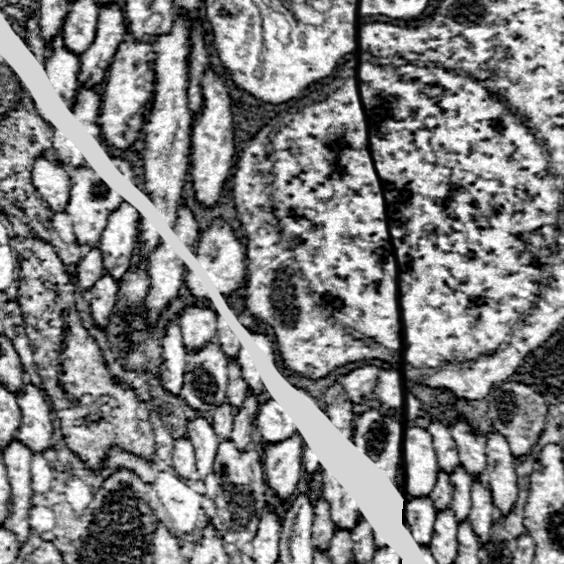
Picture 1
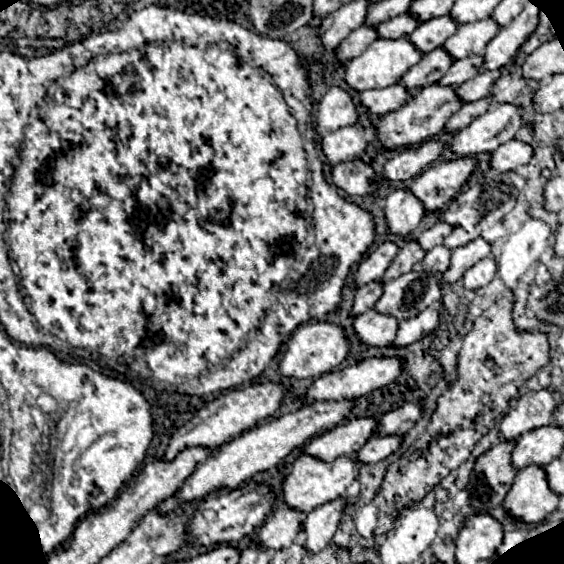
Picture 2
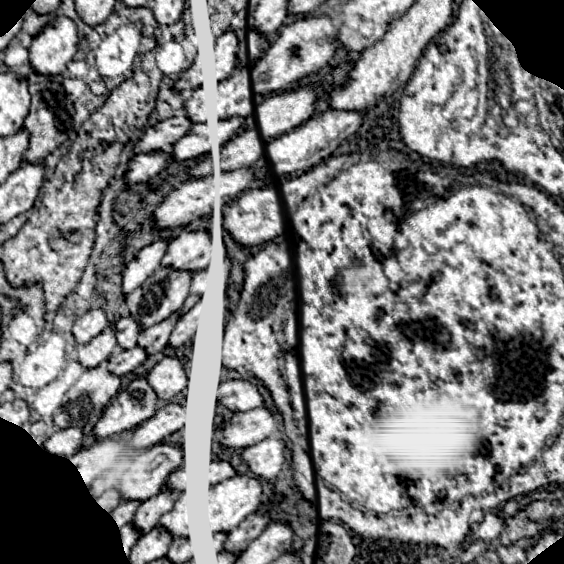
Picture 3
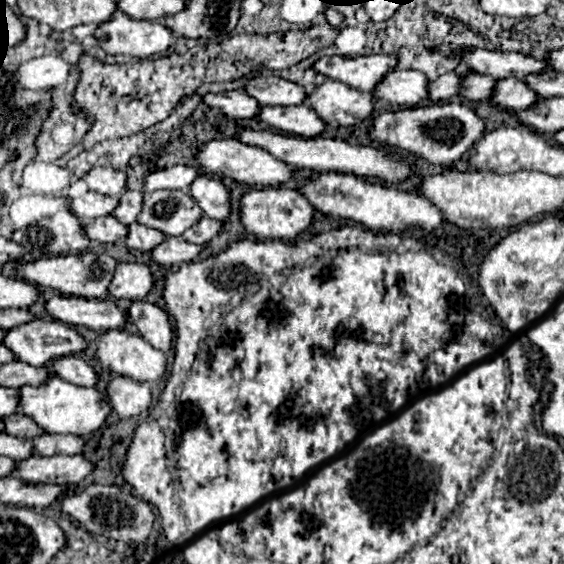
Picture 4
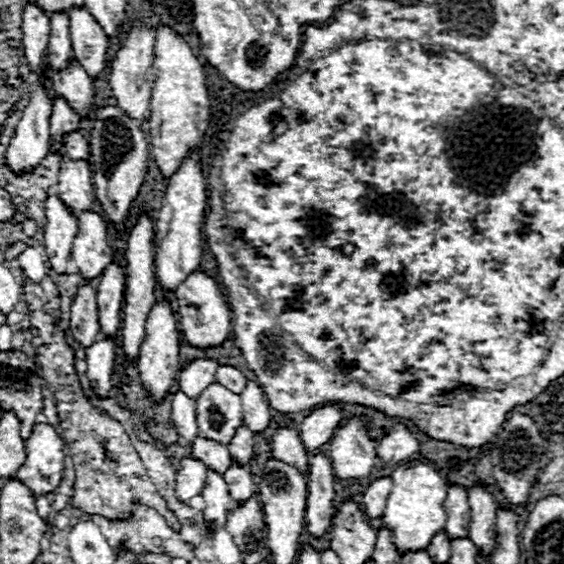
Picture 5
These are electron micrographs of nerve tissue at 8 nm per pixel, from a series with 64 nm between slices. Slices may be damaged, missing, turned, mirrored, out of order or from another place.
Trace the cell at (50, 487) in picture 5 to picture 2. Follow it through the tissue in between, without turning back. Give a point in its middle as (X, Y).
(534, 409)

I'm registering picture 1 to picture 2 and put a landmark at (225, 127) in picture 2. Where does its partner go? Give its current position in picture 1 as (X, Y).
(436, 309)

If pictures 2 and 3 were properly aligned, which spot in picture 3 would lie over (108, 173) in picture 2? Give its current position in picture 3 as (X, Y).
(471, 373)

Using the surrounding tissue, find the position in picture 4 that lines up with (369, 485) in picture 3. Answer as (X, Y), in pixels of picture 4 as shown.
(212, 503)

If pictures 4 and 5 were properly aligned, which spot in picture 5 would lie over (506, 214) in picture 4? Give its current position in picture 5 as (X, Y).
(191, 72)

